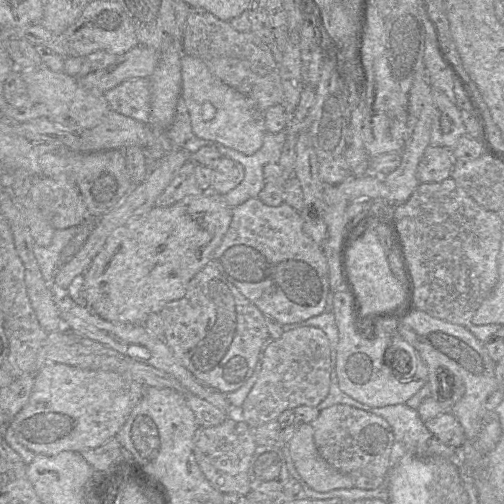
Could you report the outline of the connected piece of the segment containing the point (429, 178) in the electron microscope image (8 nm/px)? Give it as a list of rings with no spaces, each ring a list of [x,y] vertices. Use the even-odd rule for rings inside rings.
[[[429,145],[418,164],[417,178],[420,183],[446,180],[455,162],[452,149]]]

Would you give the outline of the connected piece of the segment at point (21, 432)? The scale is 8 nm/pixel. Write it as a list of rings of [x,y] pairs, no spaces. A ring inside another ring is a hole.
[[[46,363],[37,372],[30,397],[27,403],[23,406],[23,408],[12,418],[10,427],[12,428],[18,442],[27,447],[29,450],[33,451],[36,455],[41,454],[46,456],[52,456],[64,451],[80,453],[89,449],[94,449],[99,446],[102,446],[111,438],[114,438],[125,423],[125,420],[127,419],[133,407],[142,398],[143,393],[143,385],[133,381],[130,378],[124,378],[121,374],[118,374],[116,372],[83,369],[60,363]]]

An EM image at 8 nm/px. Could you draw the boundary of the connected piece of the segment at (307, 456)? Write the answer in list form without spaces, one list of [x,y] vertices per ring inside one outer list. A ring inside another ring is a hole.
[[[302,422],[298,425],[288,446],[295,468],[315,491],[328,492],[355,487],[351,476],[335,469],[319,454],[310,423]]]

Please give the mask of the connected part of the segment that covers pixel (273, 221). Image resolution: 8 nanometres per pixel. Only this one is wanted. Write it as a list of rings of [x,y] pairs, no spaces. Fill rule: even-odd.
[[[250,198],[232,208],[229,228],[209,263],[279,324],[301,322],[325,310],[329,293],[327,258],[322,246],[304,233],[303,223],[301,211],[286,203],[272,207]]]

